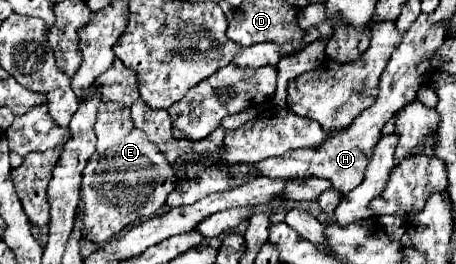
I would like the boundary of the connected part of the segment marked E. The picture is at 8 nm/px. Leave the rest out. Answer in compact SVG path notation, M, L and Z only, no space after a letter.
M113 102L99 104L95 134L97 134L95 154L87 160L87 166L83 170L79 214L83 218L83 240L103 244L109 242L113 236L117 236L125 226L133 224L135 220L153 216L165 204L169 192L175 188L175 172L167 164L167 158L159 154L159 148L141 130L135 128L131 112L123 104L113 104Z

